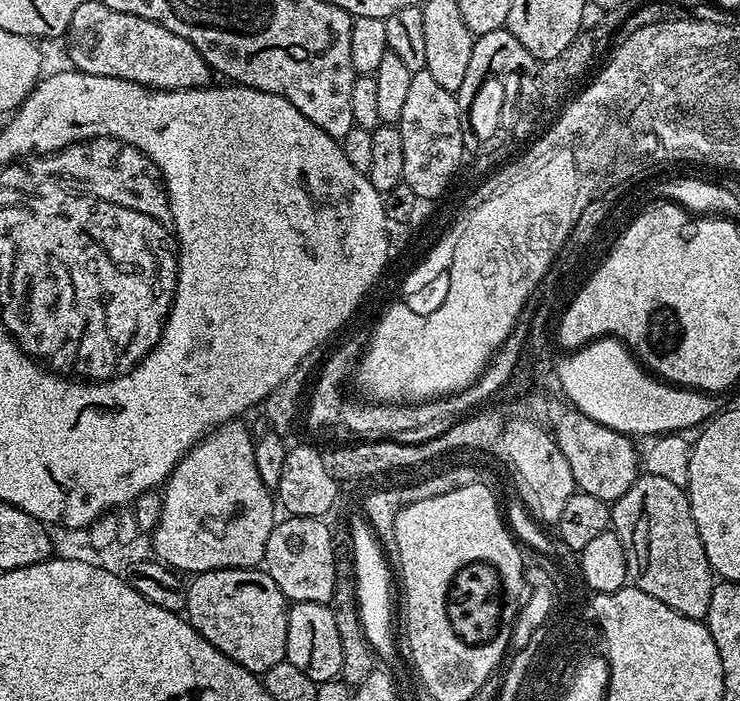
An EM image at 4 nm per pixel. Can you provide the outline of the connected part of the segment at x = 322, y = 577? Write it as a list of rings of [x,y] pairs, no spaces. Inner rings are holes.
[[[291,516],[273,523],[272,533],[266,542],[263,567],[278,582],[284,599],[301,604],[318,602],[331,605],[336,589],[336,567],[334,566],[334,542],[332,528],[317,517]]]

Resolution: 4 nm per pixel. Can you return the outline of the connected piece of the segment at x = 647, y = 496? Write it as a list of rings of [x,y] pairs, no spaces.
[[[644,472],[637,476],[634,485],[626,490],[626,494],[611,505],[611,510],[610,526],[622,542],[631,583],[638,590],[650,594],[650,598],[658,598],[658,602],[670,606],[670,610],[691,620],[703,621],[710,610],[714,573],[709,559],[706,558],[701,535],[698,534],[698,528],[694,523],[687,491],[662,475],[650,475]]]

